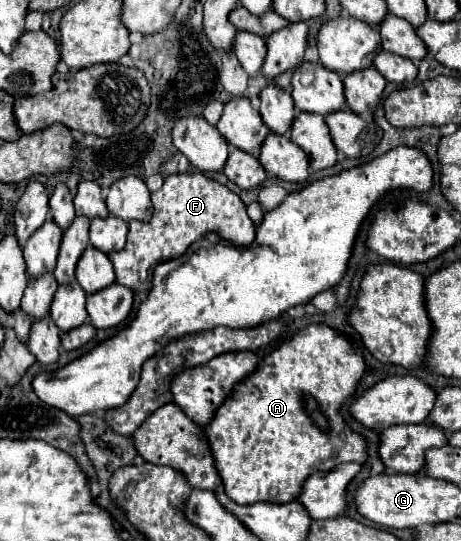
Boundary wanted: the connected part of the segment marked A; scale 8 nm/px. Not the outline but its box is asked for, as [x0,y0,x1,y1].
[205,325,369,505]

